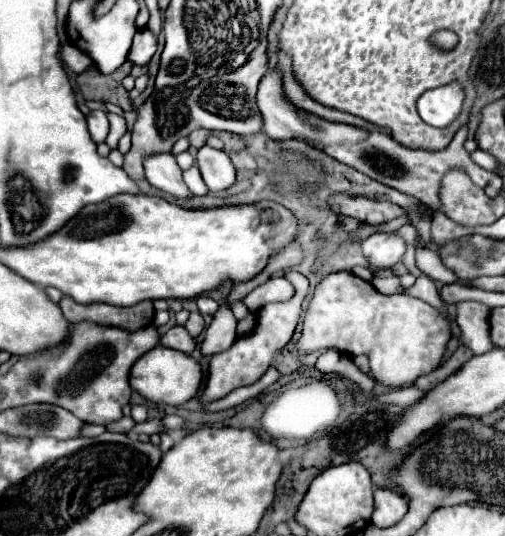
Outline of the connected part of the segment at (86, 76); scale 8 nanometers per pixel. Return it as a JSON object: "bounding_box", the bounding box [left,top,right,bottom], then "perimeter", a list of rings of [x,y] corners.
{"bounding_box":[77,62,135,112],"perimeter":[[[125,62],[117,72],[113,72],[111,76],[103,76],[97,68],[83,72],[77,76],[77,84],[79,90],[83,94],[83,98],[89,100],[97,100],[97,102],[113,102],[117,106],[121,106],[125,112],[135,110],[133,102],[129,98],[129,92],[121,86],[121,80],[125,78],[125,74],[131,72],[131,62]]]}

